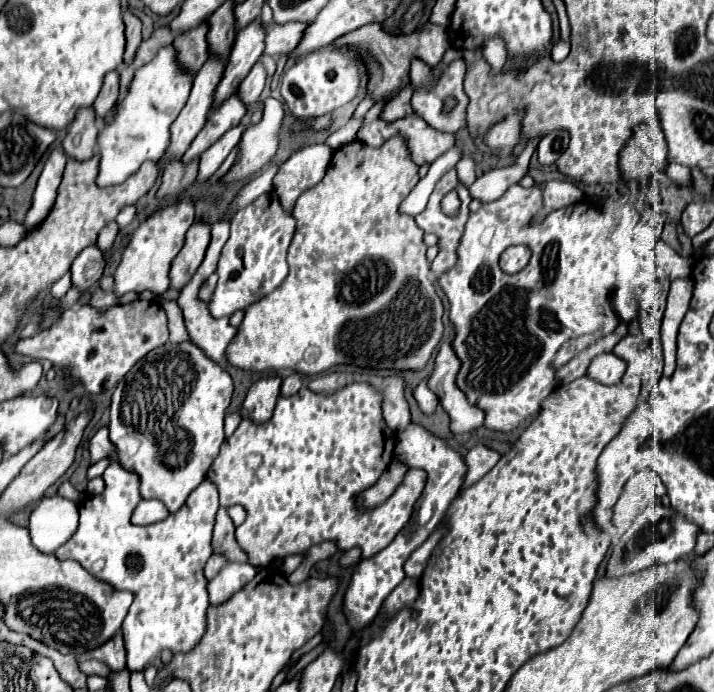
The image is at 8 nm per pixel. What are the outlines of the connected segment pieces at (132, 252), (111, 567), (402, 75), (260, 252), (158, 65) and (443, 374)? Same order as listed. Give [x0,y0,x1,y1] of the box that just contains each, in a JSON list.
[[90,200,194,312],[54,454,219,672],[334,24,450,100],[208,192,296,318],[96,48,194,188],[428,334,484,434]]

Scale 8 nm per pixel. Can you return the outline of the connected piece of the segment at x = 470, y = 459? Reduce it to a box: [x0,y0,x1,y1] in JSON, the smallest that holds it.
[462,446,500,488]

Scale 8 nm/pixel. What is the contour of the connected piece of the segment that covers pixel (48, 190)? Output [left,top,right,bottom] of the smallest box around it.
[24,152,68,228]

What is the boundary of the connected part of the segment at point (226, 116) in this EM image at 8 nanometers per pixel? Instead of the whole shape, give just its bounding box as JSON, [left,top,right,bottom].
[182,94,246,164]

